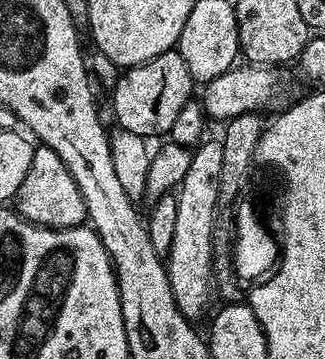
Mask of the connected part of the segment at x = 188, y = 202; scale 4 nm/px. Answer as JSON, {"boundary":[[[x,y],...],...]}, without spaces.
{"boundary":[[[217,138],[209,139],[193,148],[188,173],[184,173],[182,186],[177,188],[176,233],[172,236],[172,249],[165,260],[176,305],[182,316],[191,321],[198,321],[206,310],[211,310],[210,295],[212,299],[212,292],[215,290],[212,237],[214,212],[218,209],[220,164],[224,161],[224,149]]]}

